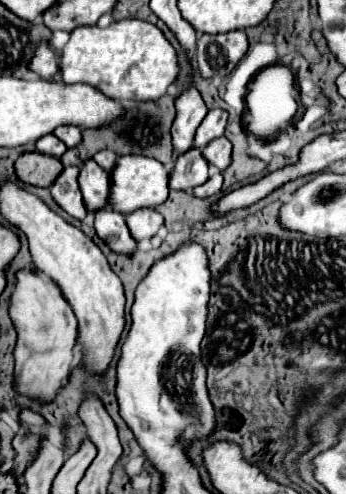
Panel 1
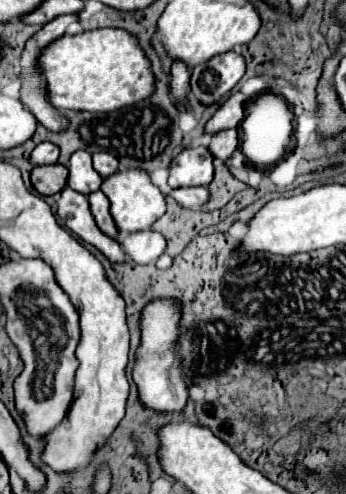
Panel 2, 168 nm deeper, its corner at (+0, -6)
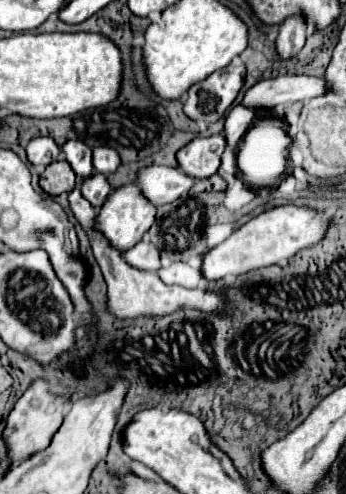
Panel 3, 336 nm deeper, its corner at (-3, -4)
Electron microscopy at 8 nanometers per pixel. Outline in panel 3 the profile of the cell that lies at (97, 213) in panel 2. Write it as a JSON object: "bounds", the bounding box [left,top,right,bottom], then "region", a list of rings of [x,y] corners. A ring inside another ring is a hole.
{"bounds":[80,172,110,206],"region":[[[96,172],[96,174],[92,174],[92,176],[88,176],[88,178],[82,180],[80,190],[82,190],[82,196],[92,206],[102,206],[104,200],[108,198],[108,194],[110,194],[110,184],[108,184],[108,180],[106,180],[104,174]]]}

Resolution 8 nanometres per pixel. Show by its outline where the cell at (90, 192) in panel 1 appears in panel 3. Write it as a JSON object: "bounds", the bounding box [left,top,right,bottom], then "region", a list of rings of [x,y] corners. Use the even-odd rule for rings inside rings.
{"bounds":[62,140,92,178],"region":[[[70,140],[62,146],[62,154],[64,160],[74,168],[78,178],[86,178],[92,174],[92,150],[86,144]]]}

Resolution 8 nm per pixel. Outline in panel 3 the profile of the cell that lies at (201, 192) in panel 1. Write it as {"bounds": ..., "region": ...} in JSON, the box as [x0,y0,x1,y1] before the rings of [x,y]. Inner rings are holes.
{"bounds":[136,164,194,206],"region":[[[152,164],[138,170],[136,184],[146,200],[150,200],[150,204],[162,206],[178,200],[184,192],[188,192],[194,184],[194,178],[186,176],[178,168]]]}

